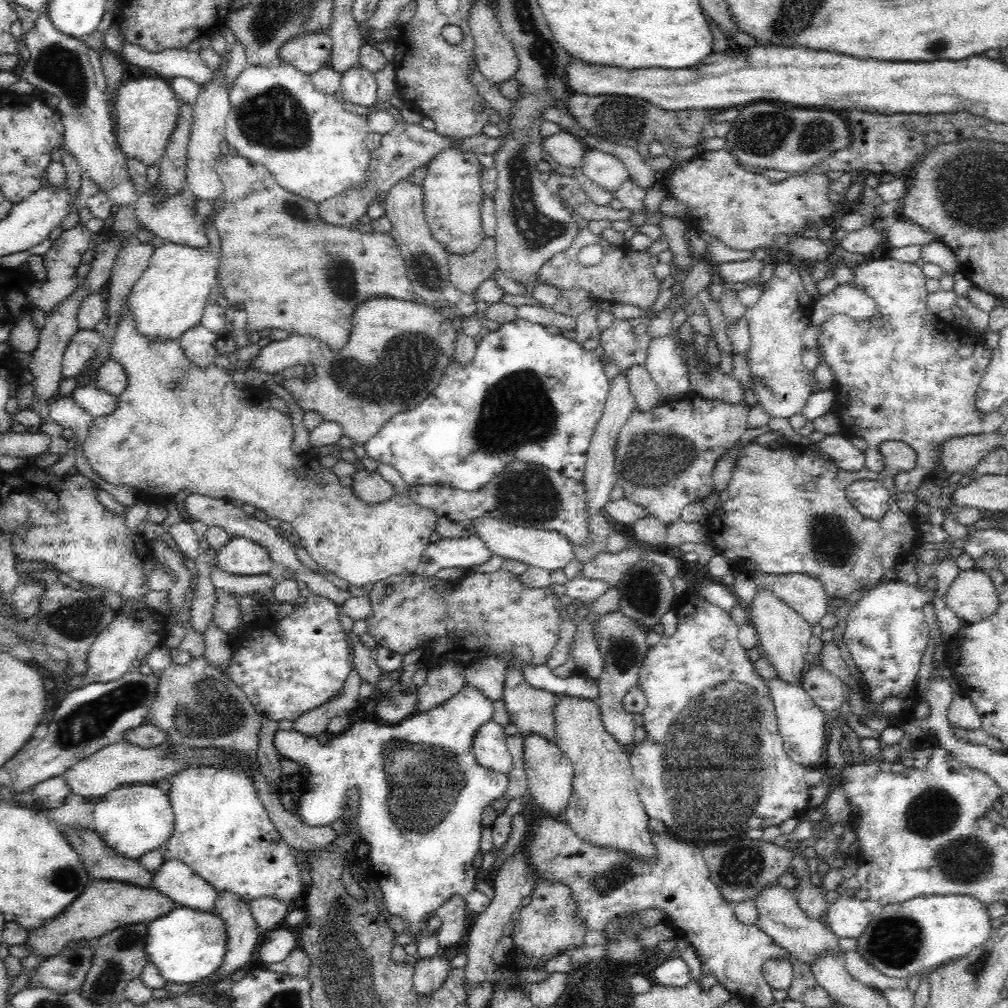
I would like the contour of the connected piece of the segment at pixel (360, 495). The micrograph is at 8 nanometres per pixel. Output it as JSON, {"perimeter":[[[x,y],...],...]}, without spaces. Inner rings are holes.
{"perimeter":[[[356,470],[352,477],[351,489],[359,502],[380,504],[394,496],[394,487],[384,480],[378,471]]]}

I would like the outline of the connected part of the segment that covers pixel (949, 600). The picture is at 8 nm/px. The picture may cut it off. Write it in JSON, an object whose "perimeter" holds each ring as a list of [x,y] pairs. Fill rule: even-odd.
{"perimeter":[[[967,569],[956,576],[943,600],[961,621],[976,623],[996,614],[1000,590],[988,573]]]}

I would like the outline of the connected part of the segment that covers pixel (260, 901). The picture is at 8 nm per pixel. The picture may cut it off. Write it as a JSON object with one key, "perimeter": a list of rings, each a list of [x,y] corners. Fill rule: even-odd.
{"perimeter":[[[262,897],[251,900],[248,903],[250,913],[256,921],[258,933],[264,937],[268,931],[273,931],[276,926],[282,927],[284,917],[288,913],[288,905],[274,899],[274,897]]]}

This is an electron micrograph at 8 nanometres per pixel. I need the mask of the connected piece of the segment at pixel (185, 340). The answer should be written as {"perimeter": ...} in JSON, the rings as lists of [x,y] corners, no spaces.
{"perimeter":[[[200,322],[184,332],[177,339],[177,343],[184,349],[184,355],[188,357],[188,361],[198,367],[206,367],[214,363],[219,355],[219,349],[214,344],[220,337]]]}

